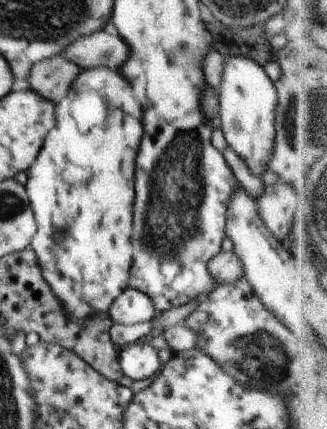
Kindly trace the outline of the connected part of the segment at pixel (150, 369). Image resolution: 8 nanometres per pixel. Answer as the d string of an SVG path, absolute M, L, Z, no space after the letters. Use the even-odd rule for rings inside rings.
M148 340L138 341L121 349L119 363L122 374L133 381L145 380L156 374L156 371L161 370L162 367L158 351L154 350Z

